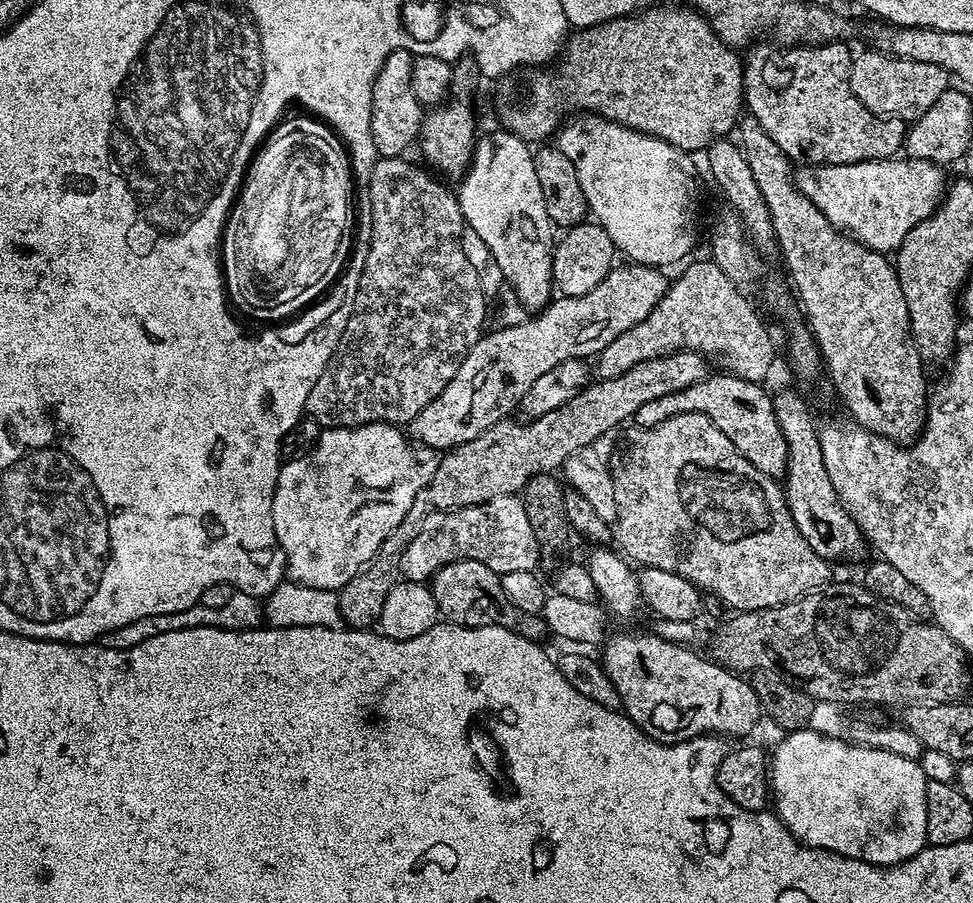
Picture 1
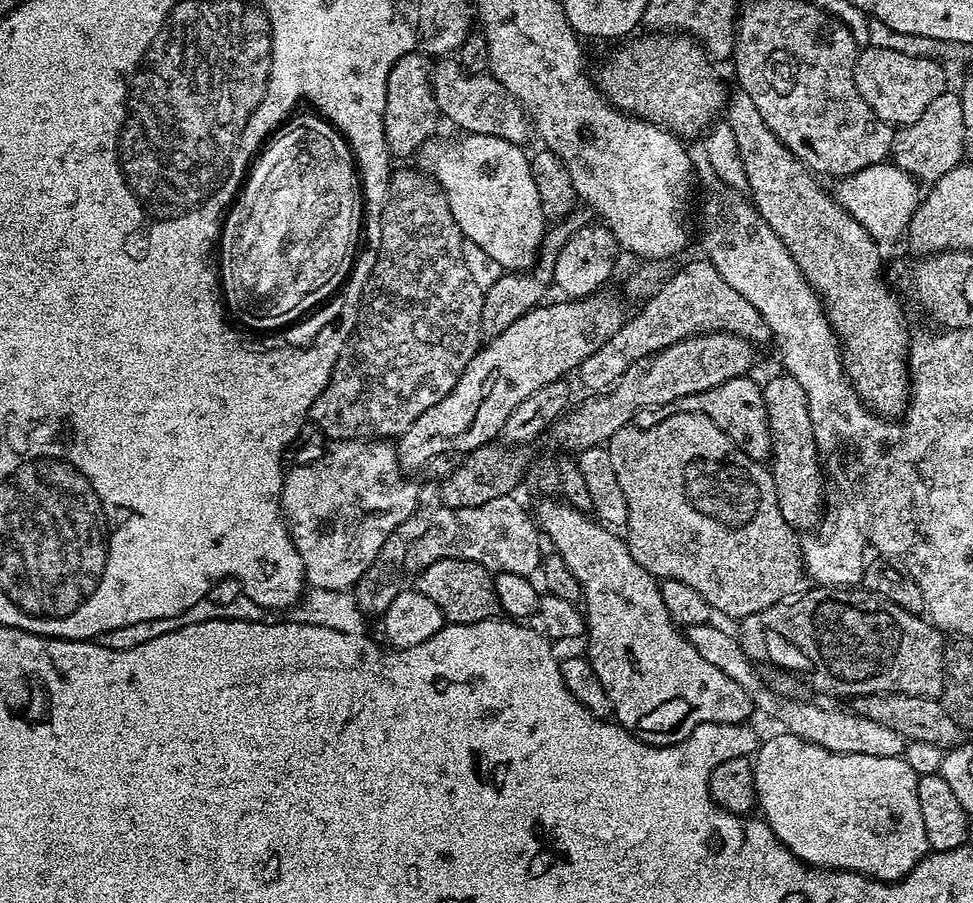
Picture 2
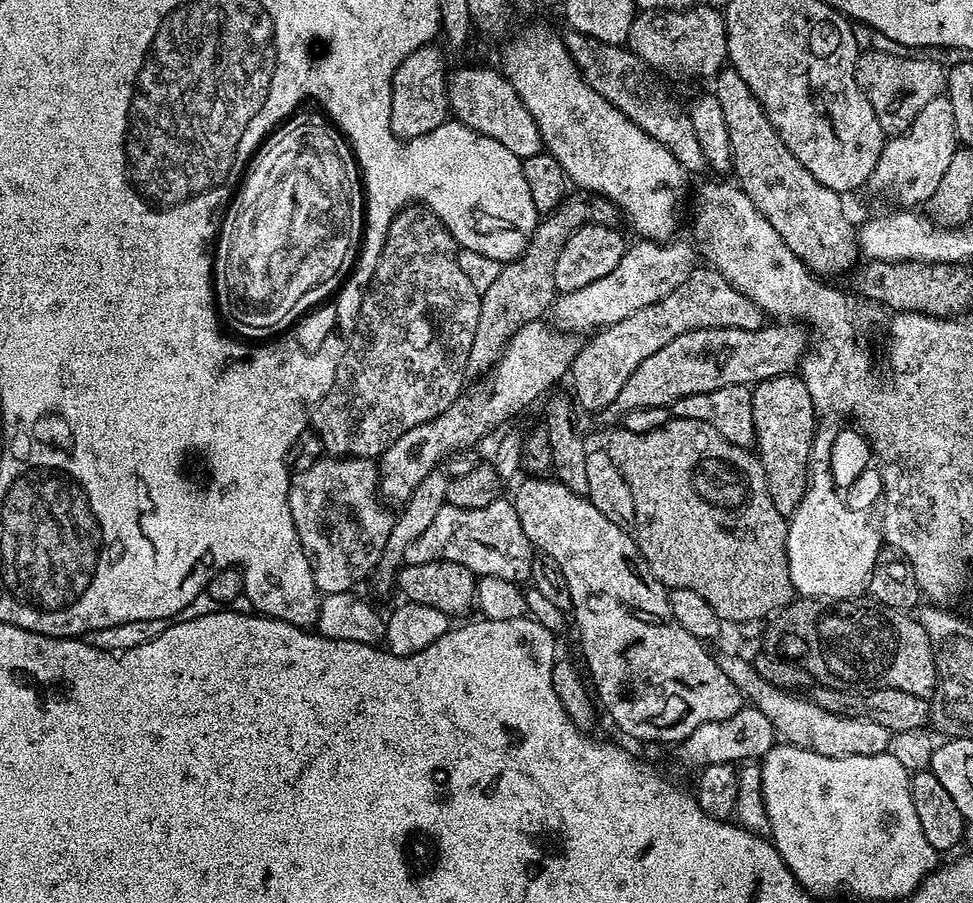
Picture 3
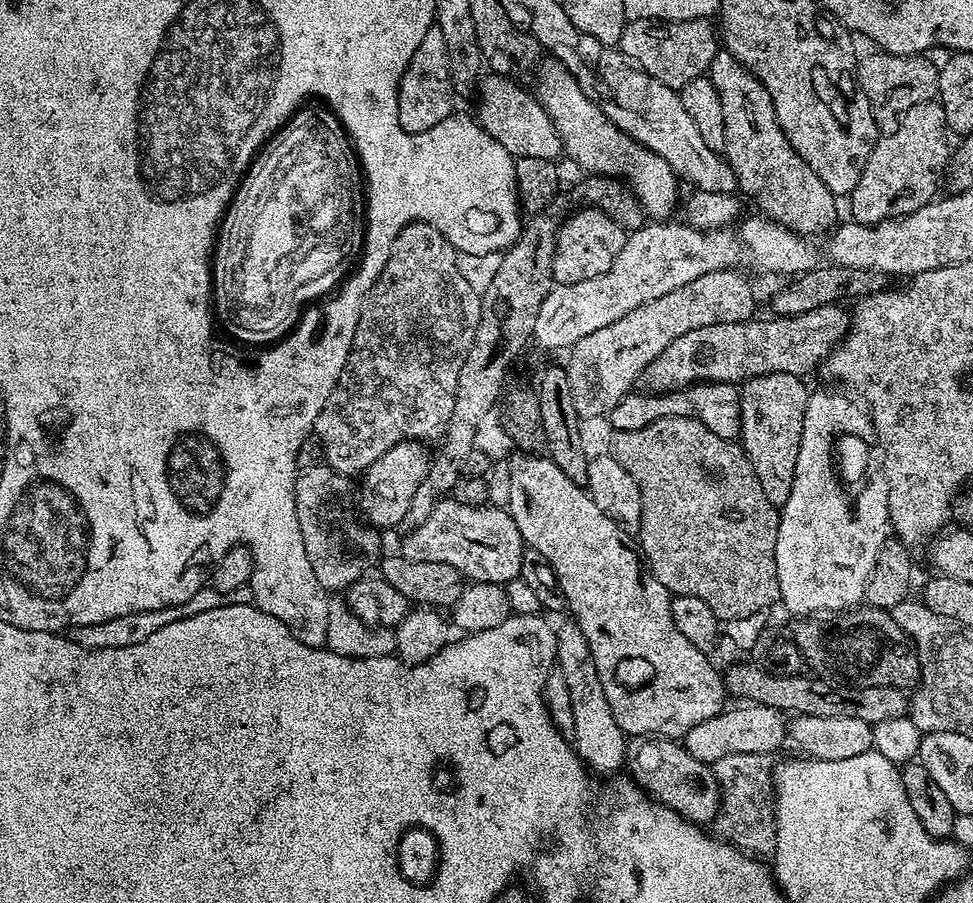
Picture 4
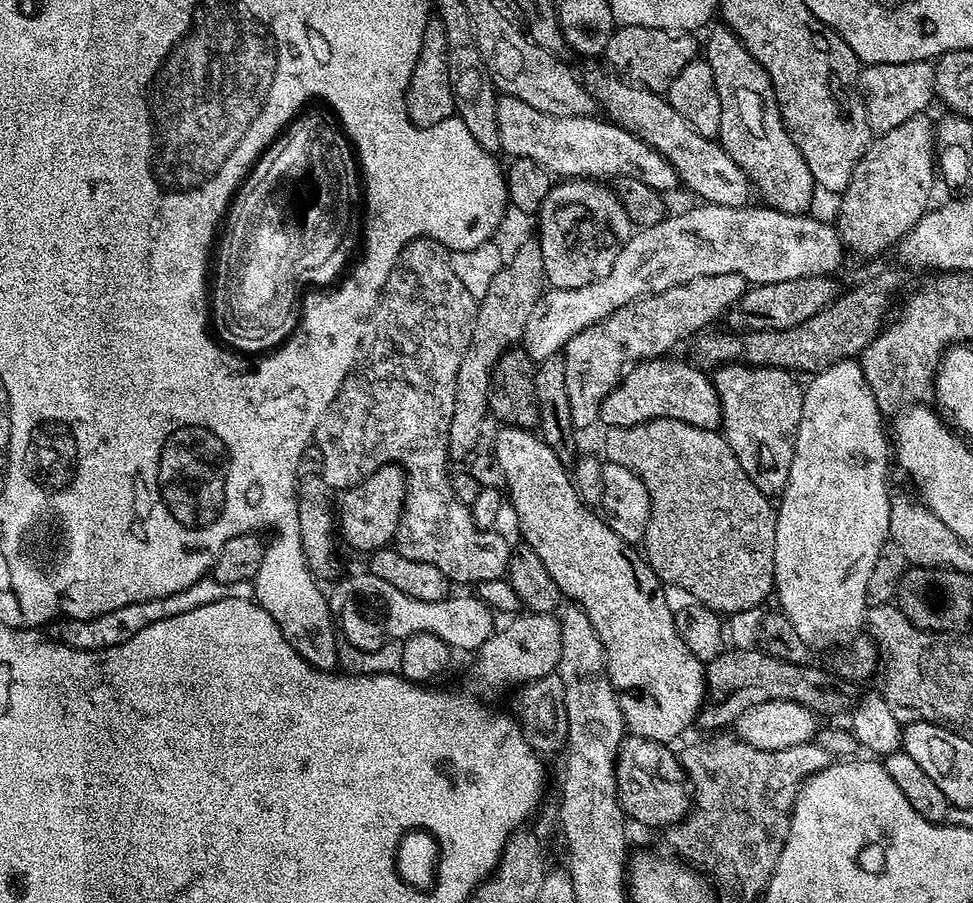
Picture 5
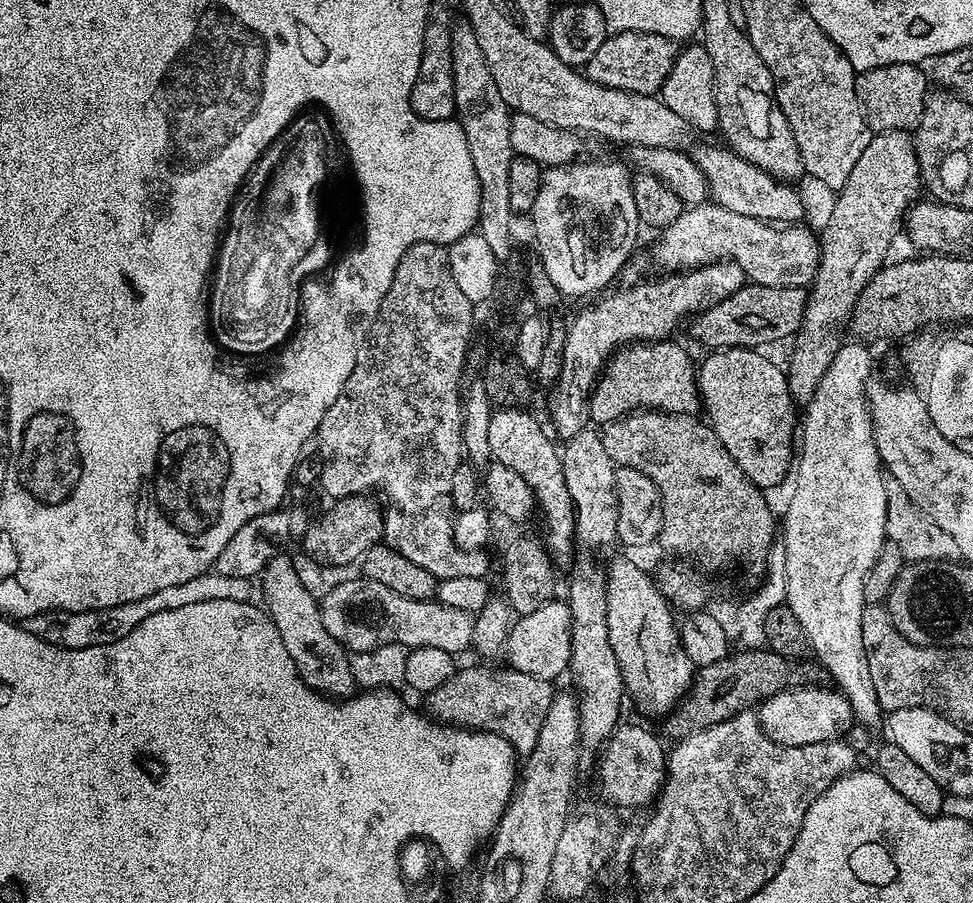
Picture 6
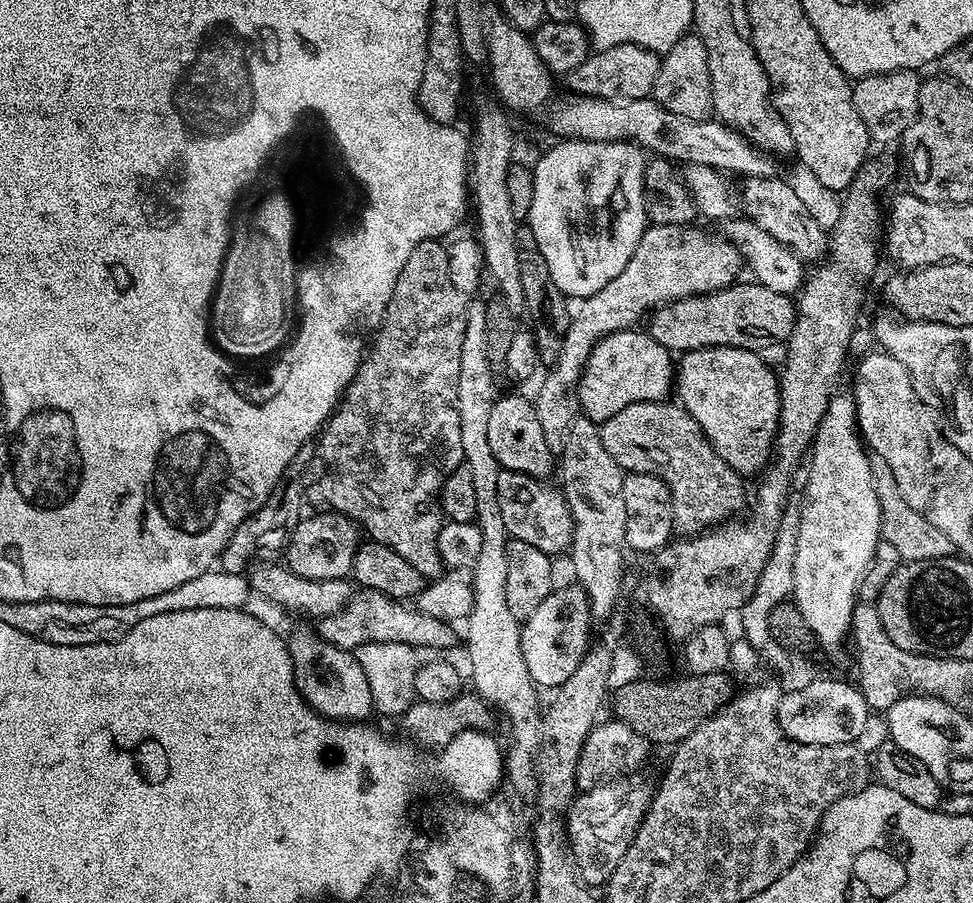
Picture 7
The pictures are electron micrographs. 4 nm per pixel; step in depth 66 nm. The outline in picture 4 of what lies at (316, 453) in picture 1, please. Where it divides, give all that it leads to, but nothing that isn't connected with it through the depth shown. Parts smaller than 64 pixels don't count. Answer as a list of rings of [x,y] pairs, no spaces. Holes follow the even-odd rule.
[[[321,462],[305,468],[296,477],[296,513],[302,530],[302,543],[306,545],[306,558],[314,566],[314,578],[324,589],[347,590],[365,575],[368,567],[377,563],[381,533],[369,526],[354,507],[354,484],[349,477]]]

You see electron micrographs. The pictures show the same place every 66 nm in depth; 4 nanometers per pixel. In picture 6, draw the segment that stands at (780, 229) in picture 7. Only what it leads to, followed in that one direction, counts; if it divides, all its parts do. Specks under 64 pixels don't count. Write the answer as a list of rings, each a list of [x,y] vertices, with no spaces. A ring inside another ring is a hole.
[[[697,147],[691,153],[692,160],[702,170],[702,174],[708,183],[708,195],[717,204],[721,204],[726,210],[734,210],[734,214],[746,214],[746,218],[758,218],[767,220],[777,226],[792,226],[804,216],[804,204],[800,196],[795,192],[795,187],[782,180],[776,180],[770,174],[766,174],[758,166],[746,162],[738,153],[729,150],[727,147],[700,148]]]

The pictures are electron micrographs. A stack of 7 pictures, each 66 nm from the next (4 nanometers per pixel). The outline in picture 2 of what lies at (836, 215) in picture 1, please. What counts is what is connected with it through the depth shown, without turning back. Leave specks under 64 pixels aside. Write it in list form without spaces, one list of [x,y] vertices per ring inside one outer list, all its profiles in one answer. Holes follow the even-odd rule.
[[[885,162],[866,166],[854,174],[843,177],[834,191],[834,198],[855,220],[864,227],[877,242],[896,240],[905,235],[908,223],[918,203],[916,187],[918,181],[909,172],[904,172],[896,164]]]

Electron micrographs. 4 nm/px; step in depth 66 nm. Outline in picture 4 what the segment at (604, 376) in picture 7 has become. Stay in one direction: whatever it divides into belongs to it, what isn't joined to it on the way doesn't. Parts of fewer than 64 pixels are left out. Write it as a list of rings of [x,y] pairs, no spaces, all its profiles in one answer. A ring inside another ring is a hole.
[[[691,384],[673,392],[645,392],[633,390],[614,406],[606,420],[617,432],[626,430],[642,430],[650,426],[650,422],[658,422],[662,418],[690,418],[702,422],[706,430],[718,434],[718,438],[736,440],[740,434],[740,388],[734,384]]]

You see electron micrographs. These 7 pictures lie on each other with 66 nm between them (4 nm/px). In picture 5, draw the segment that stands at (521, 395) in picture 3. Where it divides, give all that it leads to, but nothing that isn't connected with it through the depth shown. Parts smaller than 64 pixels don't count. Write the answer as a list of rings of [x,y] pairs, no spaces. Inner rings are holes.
[[[393,462],[384,464],[378,470],[374,470],[374,474],[365,476],[359,480],[353,488],[343,489],[341,498],[338,500],[338,532],[344,540],[352,548],[357,548],[363,554],[371,554],[377,548],[387,548],[393,543],[400,521],[400,515],[404,512],[404,494],[406,491],[406,473],[399,464]]]

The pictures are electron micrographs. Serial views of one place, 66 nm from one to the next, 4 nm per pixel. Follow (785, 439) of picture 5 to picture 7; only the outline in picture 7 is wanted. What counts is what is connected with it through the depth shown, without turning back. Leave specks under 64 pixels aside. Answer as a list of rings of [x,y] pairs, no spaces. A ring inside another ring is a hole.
[[[699,348],[683,353],[674,368],[674,392],[680,395],[680,407],[698,422],[716,453],[745,478],[755,477],[768,467],[780,425],[780,381],[777,373],[768,369],[764,358],[761,353],[745,348]]]

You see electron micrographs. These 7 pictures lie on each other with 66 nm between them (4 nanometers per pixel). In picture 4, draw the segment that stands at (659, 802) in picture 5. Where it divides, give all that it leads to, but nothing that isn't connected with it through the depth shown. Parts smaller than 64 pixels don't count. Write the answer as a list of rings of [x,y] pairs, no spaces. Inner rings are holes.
[[[644,742],[636,753],[631,753],[630,764],[632,760],[631,779],[643,788],[645,792],[654,800],[665,804],[667,808],[672,808],[679,816],[683,816],[685,820],[692,821],[693,824],[708,826],[715,821],[716,815],[720,813],[720,783],[716,777],[713,765],[704,764],[698,758],[694,758],[683,746],[677,748],[668,748],[664,752],[663,743],[660,742]]]

